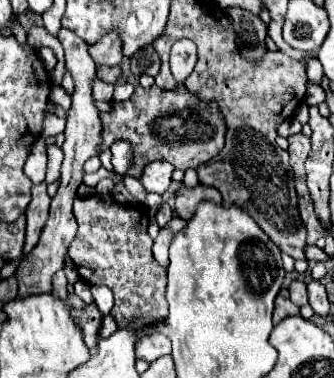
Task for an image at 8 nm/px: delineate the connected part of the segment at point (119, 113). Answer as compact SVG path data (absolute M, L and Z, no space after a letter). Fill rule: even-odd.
M153 85L151 89L135 87L135 93L127 101L115 101L111 111L101 111L101 151L109 149L117 139L129 141L133 147L133 167L129 175L139 177L143 167L151 161L165 159L175 169L197 169L199 165L213 159L225 141L225 123L221 111L215 103L203 103L193 93L189 93L183 85L165 91Z

